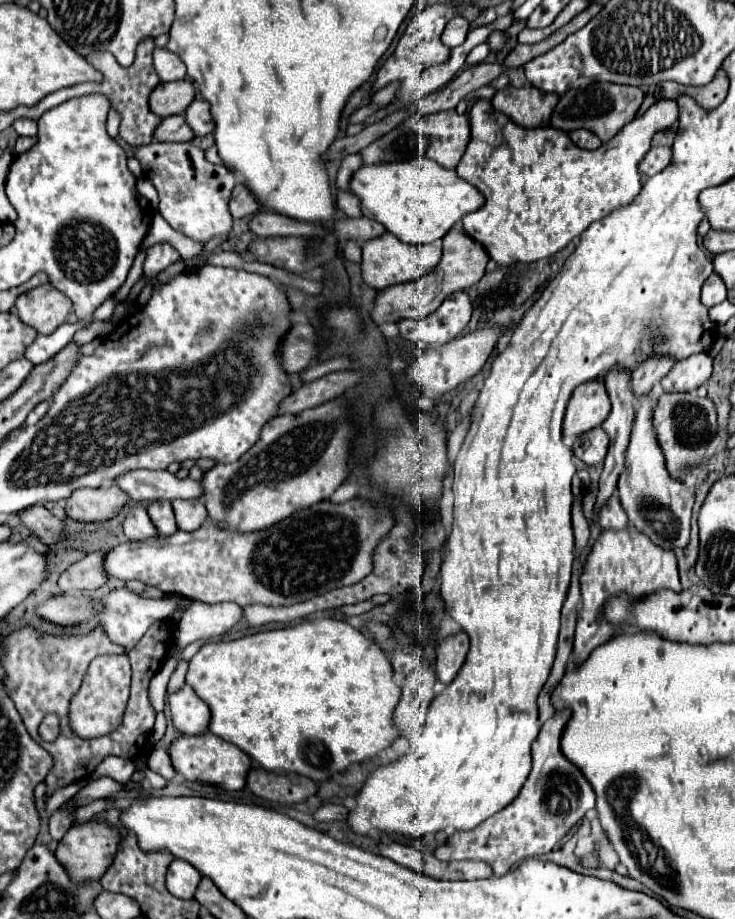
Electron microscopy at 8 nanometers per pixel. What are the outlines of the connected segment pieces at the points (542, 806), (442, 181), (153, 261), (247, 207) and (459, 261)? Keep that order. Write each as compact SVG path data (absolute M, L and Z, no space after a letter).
M559 711L541 727L539 737L533 743L533 765L523 783L519 795L509 803L499 815L483 821L479 827L471 831L455 831L443 845L435 849L435 857L441 861L457 861L457 859L479 859L491 865L495 875L505 875L515 863L547 855L555 843L565 837L565 833L583 819L583 815L595 807L595 791L579 771L563 753L561 753L561 735L571 719L571 711Z
M427 157L361 167L351 179L351 191L361 201L363 217L379 221L399 241L413 245L443 239L463 215L481 209L485 203L479 189L463 181L453 169L445 169Z
M157 243L155 247L147 249L145 255L145 265L143 265L143 273L147 277L155 277L157 273L161 273L163 269L167 269L171 263L175 263L181 255L177 253L175 247L171 247L169 243Z
M237 181L235 189L233 189L233 195L231 195L231 201L229 201L229 211L231 211L233 219L241 219L241 217L259 213L261 205L255 199L255 195L247 189L247 185Z
M457 223L449 233L447 239L443 239L443 259L441 263L435 267L435 271L431 271L429 275L425 275L423 279L411 281L411 283L399 283L399 285L391 285L387 289L383 289L377 297L375 297L375 307L371 311L371 319L375 321L375 325L383 325L383 323L391 323L391 321L401 321L401 319L427 319L433 311L437 311L437 307L443 303L443 299L455 291L461 289L469 289L475 283L479 283L479 279L485 275L489 263L489 255L485 251L485 247L481 243L477 243L475 239L471 239L461 223Z

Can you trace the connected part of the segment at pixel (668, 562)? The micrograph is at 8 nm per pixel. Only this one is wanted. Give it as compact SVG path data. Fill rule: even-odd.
M627 527L627 531L603 531L591 549L591 555L587 557L581 575L583 607L577 619L573 663L581 665L595 647L607 643L609 639L613 639L623 631L623 625L603 619L603 607L607 605L605 593L607 595L625 593L629 599L641 599L661 589L671 589L675 593L683 591L679 583L675 553L655 547L647 537L643 537L633 527Z

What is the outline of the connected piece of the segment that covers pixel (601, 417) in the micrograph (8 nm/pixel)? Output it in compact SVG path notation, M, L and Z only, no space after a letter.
M585 383L579 385L565 411L563 421L563 437L575 439L585 431L599 427L611 411L611 403L607 399L607 391L603 383Z

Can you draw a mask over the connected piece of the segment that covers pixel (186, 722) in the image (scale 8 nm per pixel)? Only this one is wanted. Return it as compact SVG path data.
M183 685L179 691L169 693L167 697L173 725L185 735L201 735L207 731L211 719L209 707L195 695L191 685Z

